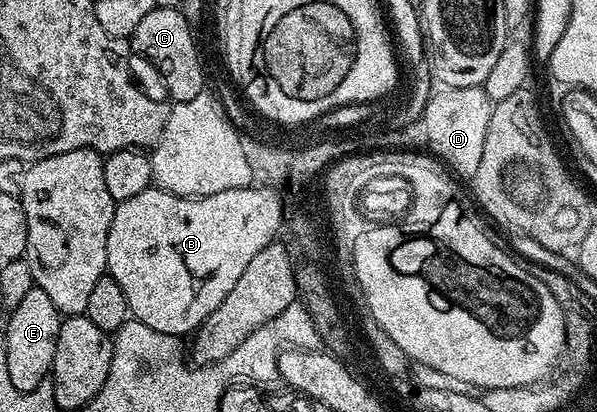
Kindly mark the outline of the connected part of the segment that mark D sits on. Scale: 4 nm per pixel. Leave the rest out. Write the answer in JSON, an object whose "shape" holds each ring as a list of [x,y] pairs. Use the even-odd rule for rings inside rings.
{"shape":[[[473,85],[472,87],[452,87],[451,89],[445,87],[438,87],[433,90],[430,98],[427,101],[427,107],[421,115],[420,121],[424,126],[424,133],[426,129],[426,137],[430,140],[430,145],[432,148],[433,156],[438,158],[447,169],[449,169],[454,175],[457,175],[459,178],[472,179],[476,175],[476,167],[480,167],[480,155],[484,155],[484,135],[488,135],[488,119],[490,118],[490,111],[492,108],[492,102],[489,95],[486,94],[485,88],[481,85]]]}

